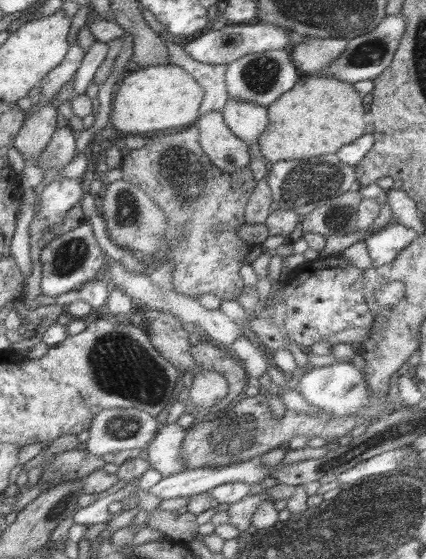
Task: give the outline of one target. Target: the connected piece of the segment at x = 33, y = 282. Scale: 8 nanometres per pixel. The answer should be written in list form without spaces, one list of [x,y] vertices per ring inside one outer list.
[[[63,178],[60,180],[52,180],[48,185],[45,185],[39,195],[39,203],[36,203],[35,218],[30,222],[29,228],[29,257],[31,261],[32,271],[28,276],[26,284],[25,296],[22,296],[22,303],[26,303],[26,309],[34,309],[38,307],[35,303],[36,296],[41,293],[40,278],[41,278],[41,263],[39,262],[39,251],[45,243],[48,243],[58,233],[49,231],[52,227],[58,227],[62,217],[66,215],[66,211],[75,203],[78,203],[80,197],[83,197],[87,178]]]

